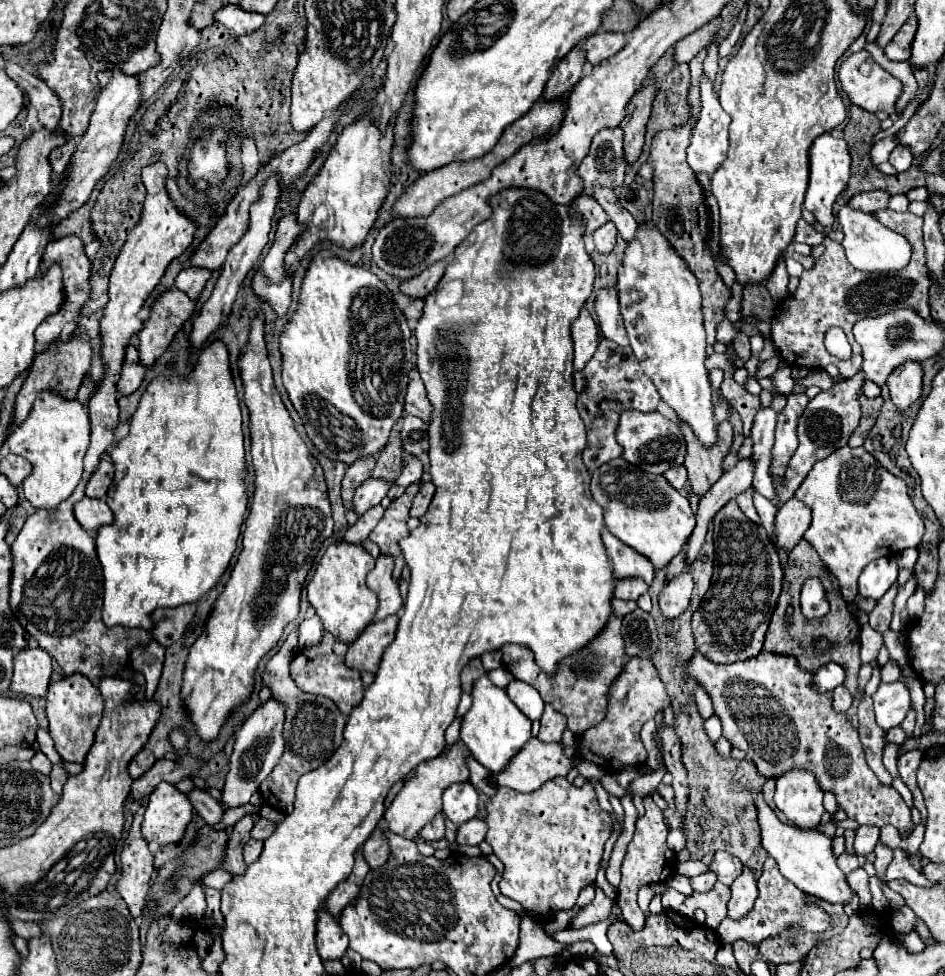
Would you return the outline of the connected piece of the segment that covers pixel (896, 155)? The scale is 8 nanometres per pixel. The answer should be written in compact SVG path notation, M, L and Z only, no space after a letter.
M896 146L892 150L892 154L890 154L890 164L896 168L896 172L906 172L910 168L912 160L914 160L914 156L912 156L912 152L908 148Z

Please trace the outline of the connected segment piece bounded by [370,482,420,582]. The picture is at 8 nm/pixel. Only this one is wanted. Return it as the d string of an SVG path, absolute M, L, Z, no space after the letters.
M420 482L408 486L400 498L392 500L392 504L386 508L384 518L370 532L370 540L380 548L380 552L386 556L392 556L392 560L394 560L392 576L396 582L400 582L400 572L404 568L404 558L402 558L398 542L410 534L406 522L410 518L410 506L412 506L412 500L418 494L418 490L420 490Z

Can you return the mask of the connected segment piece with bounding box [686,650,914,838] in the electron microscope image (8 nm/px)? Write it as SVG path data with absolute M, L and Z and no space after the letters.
M762 650L752 660L720 666L720 664L712 664L708 658L696 652L694 660L686 666L686 670L710 694L714 702L714 714L722 720L722 734L730 740L732 746L746 752L746 756L754 762L760 776L778 778L784 772L790 772L794 768L808 770L816 776L824 792L834 792L838 806L848 814L848 818L856 820L858 824L878 826L878 828L890 824L898 828L900 838L908 838L912 834L914 824L910 818L910 808L892 786L884 786L876 778L876 774L866 764L858 730L850 724L846 712L834 712L832 692L816 692L812 688L814 672L800 668L794 656L772 654Z

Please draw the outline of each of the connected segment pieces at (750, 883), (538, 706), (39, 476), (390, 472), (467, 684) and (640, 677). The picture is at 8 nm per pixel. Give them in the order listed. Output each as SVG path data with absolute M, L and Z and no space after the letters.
M744 866L742 874L734 880L734 884L730 888L732 888L732 896L728 902L728 918L738 920L752 910L752 906L758 898L758 886L756 886L756 876L754 876L752 868Z
M514 680L506 686L506 694L520 708L520 712L526 714L530 720L538 720L542 716L544 702L542 702L542 698L534 686Z
M42 392L28 420L18 428L8 430L6 444L10 452L20 454L32 462L34 472L22 484L24 498L36 510L48 510L50 514L54 514L58 510L58 504L64 502L68 496L72 496L84 474L82 460L90 444L88 414L78 400L66 402L56 394Z
M396 430L390 438L390 442L386 444L386 448L380 452L376 468L372 470L372 478L386 478L390 482L396 480L396 476L400 476L402 472L402 442L400 442L400 432Z
M480 658L470 660L470 662L468 662L468 666L466 666L466 668L462 670L462 674L460 674L462 690L464 690L466 694L470 694L470 692L472 692L474 682L476 682L480 676L484 676L484 674L486 674L486 670L484 670L484 666L482 666L482 660L480 660Z
M630 658L622 670L622 674L614 680L608 692L608 708L606 708L606 718L586 730L580 736L580 758L582 760L598 760L598 766L604 768L610 774L618 774L624 768L630 766L644 766L646 764L646 748L640 740L640 730L642 726L652 720L658 712L668 708L670 700L666 694L666 688L662 680L658 678L658 672L652 664L652 660L646 658Z

